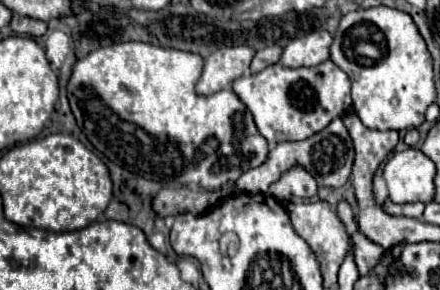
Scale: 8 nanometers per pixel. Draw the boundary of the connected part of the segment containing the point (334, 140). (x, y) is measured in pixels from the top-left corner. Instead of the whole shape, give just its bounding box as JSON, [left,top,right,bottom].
[236,118,354,194]

